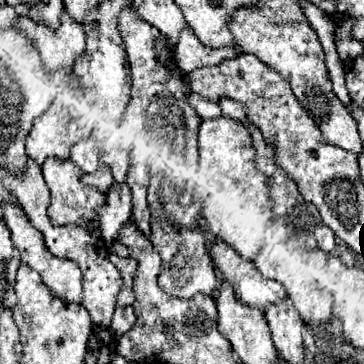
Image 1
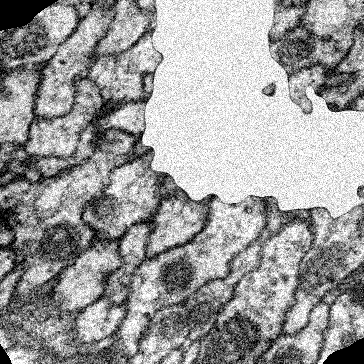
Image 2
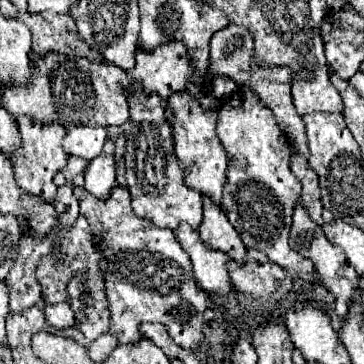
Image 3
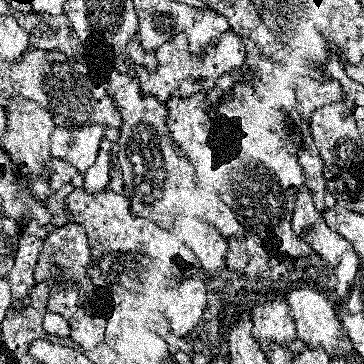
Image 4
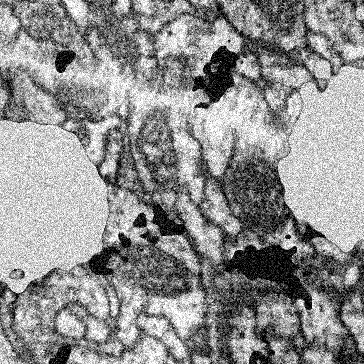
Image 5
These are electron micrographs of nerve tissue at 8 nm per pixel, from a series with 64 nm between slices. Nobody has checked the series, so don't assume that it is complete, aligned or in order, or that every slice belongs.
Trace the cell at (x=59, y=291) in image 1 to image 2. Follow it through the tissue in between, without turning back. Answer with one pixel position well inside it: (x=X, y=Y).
(x=53, y=100)

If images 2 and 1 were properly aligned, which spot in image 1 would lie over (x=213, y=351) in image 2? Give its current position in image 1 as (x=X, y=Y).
(x=342, y=217)

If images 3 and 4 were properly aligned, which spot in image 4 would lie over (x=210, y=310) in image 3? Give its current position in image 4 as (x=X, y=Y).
(x=213, y=304)

